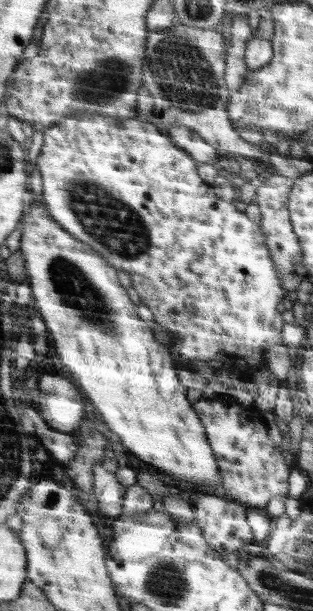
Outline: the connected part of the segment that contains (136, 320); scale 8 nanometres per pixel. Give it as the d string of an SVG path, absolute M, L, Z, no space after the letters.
M33 200L29 202L29 210L25 214L25 218L21 219L21 244L20 249L25 259L26 277L29 279L31 291L33 291L33 298L35 305L43 317L43 321L47 323L47 329L51 333L51 337L55 339L55 347L59 353L59 365L69 369L69 374L73 379L77 379L75 383L79 386L81 391L87 397L89 402L97 409L98 415L103 425L107 427L115 435L115 438L122 444L127 452L131 452L133 456L141 461L145 461L149 466L153 465L159 468L161 475L169 475L168 478L174 477L179 481L193 483L194 485L201 485L203 491L219 491L222 493L221 475L217 470L215 457L213 451L205 437L205 429L201 420L197 417L195 409L193 409L193 399L189 399L189 387L185 387L179 382L179 369L181 369L181 359L177 359L177 351L173 351L171 347L163 339L159 337L158 331L153 330L153 323L149 323L149 319L141 319L141 307L137 303L133 303L133 291L129 291L129 287L125 287L125 283L121 283L121 268L109 265L105 258L99 253L95 253L89 245L81 242L80 239L75 238L71 232L65 230L59 222L55 222L49 211L45 209L44 200Z

